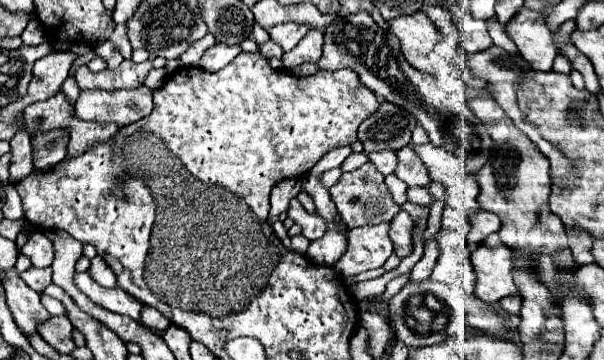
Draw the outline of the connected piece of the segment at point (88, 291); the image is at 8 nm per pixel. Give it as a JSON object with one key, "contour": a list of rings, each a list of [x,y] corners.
{"contour":[[[88,271],[76,273],[74,281],[76,281],[78,289],[80,289],[84,295],[88,295],[88,299],[94,301],[96,305],[100,305],[100,307],[104,307],[104,309],[108,309],[108,311],[112,311],[112,313],[128,315],[128,317],[132,317],[132,319],[138,321],[142,303],[136,301],[132,295],[120,291],[118,287],[116,287],[116,289],[106,289],[106,287],[102,287],[102,285],[98,285],[98,283],[90,277]]]}

